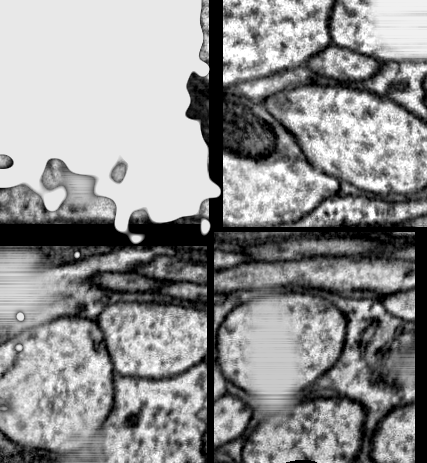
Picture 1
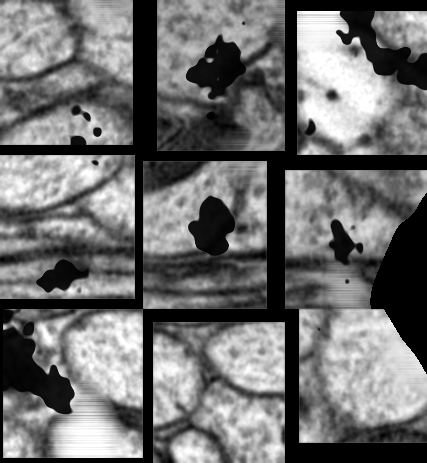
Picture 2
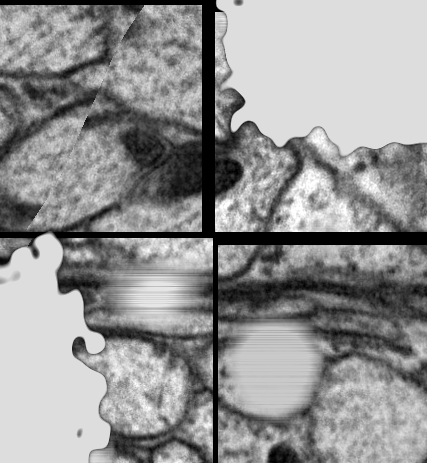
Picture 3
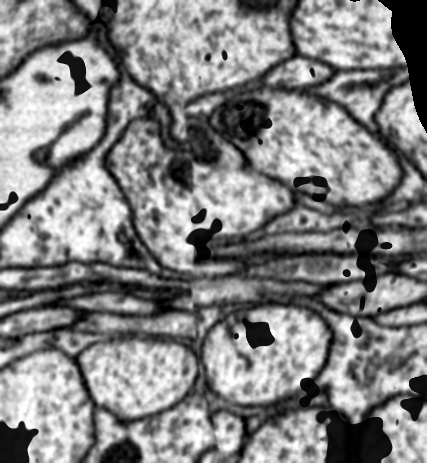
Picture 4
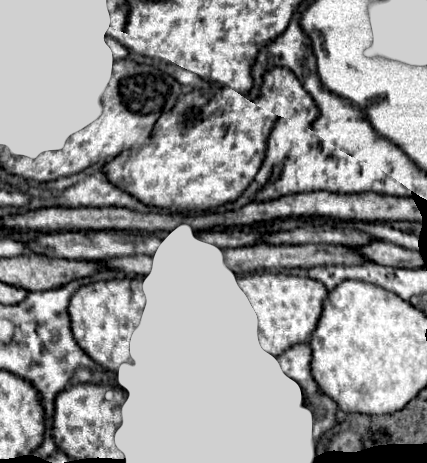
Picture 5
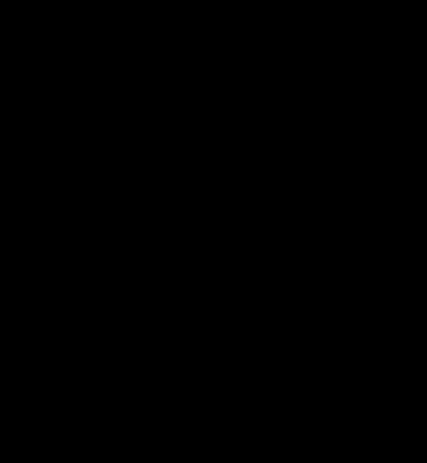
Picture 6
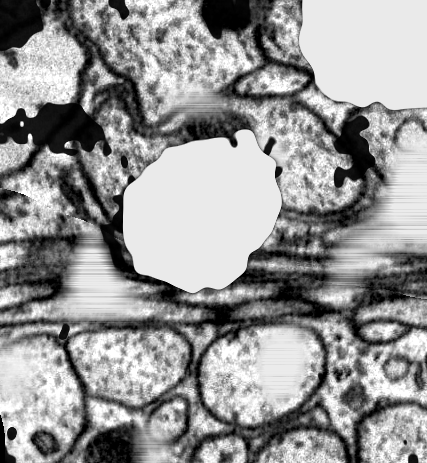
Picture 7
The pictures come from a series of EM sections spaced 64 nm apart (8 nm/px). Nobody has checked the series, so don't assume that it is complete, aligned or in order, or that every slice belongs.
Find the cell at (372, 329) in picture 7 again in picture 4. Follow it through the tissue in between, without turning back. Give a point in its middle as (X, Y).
(413, 315)

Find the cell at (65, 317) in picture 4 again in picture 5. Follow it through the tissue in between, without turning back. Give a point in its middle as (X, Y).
(381, 253)

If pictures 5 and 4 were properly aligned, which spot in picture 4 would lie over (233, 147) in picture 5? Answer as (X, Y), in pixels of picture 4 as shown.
(157, 211)

